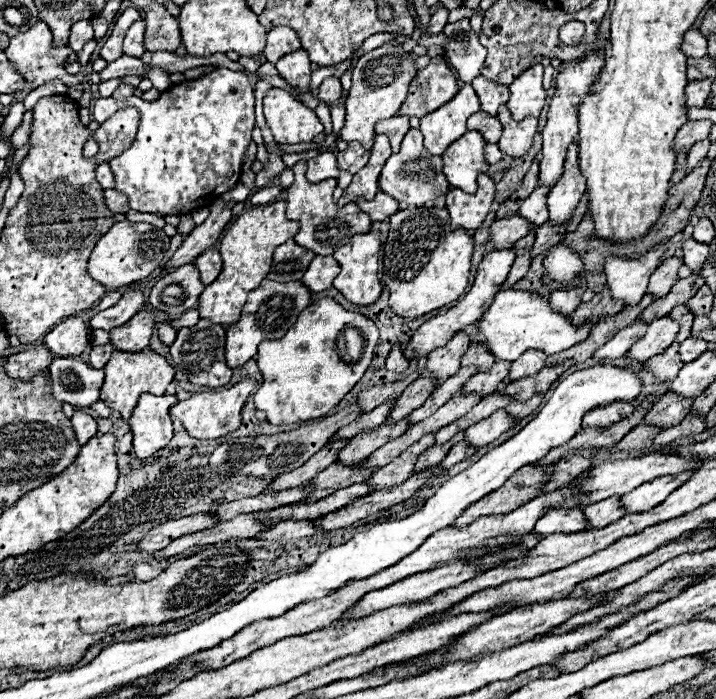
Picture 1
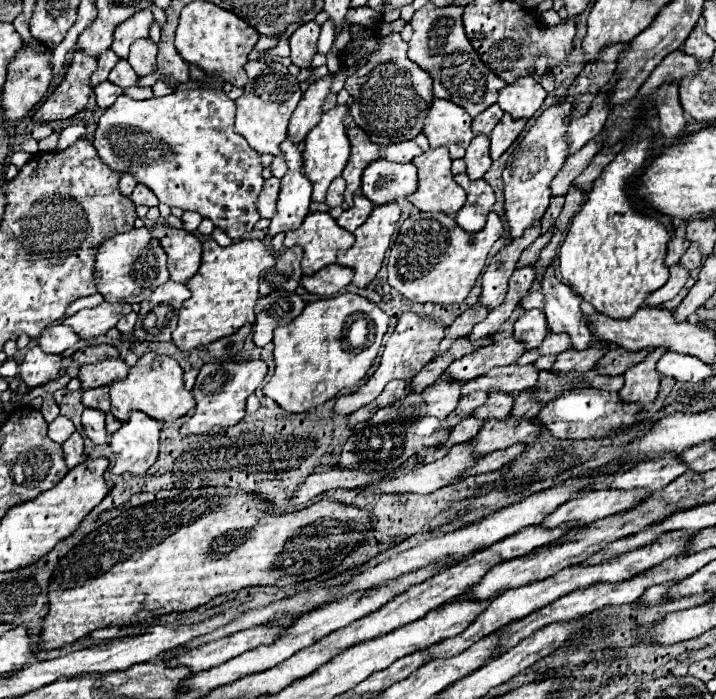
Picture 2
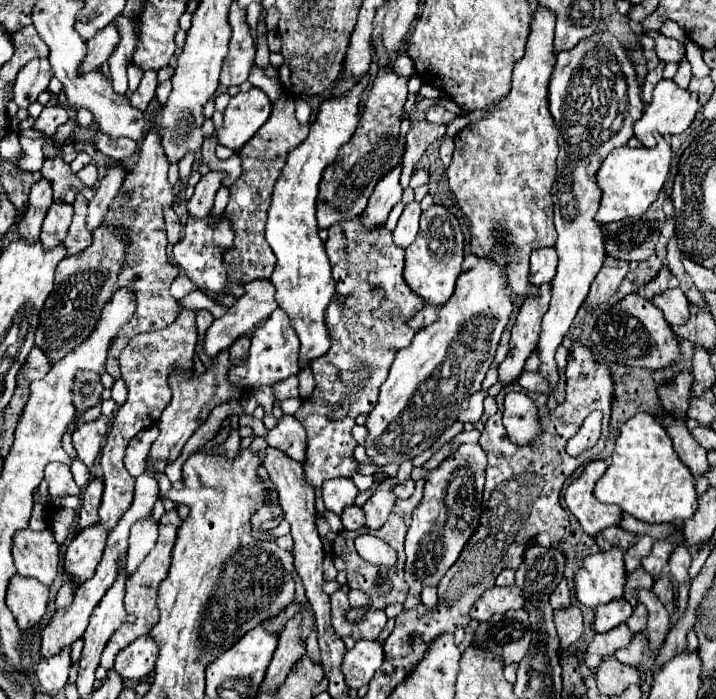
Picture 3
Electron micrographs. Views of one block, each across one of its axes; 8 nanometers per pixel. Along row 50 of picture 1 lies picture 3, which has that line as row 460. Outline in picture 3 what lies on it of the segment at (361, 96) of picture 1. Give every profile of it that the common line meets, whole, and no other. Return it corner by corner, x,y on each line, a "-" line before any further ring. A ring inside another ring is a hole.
482,258
478,266
462,272
456,280
456,290
452,298
440,308
440,316
434,324
422,328
412,338
408,348
402,348
390,368
386,382
380,386
378,404
366,418
368,438
366,456
374,466
382,468
388,464
400,464
404,458
414,458
428,450
468,408
468,398
480,390
480,384
494,360
500,336
508,324
512,312
512,300
506,292
506,274
492,260

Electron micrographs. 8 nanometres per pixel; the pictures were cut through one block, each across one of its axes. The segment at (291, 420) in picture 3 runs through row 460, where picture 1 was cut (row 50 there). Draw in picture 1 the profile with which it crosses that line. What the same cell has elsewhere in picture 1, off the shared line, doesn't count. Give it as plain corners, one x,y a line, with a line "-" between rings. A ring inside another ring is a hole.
306,50
290,52
282,56
276,62
278,74
296,90
296,92
308,92
310,90
310,60

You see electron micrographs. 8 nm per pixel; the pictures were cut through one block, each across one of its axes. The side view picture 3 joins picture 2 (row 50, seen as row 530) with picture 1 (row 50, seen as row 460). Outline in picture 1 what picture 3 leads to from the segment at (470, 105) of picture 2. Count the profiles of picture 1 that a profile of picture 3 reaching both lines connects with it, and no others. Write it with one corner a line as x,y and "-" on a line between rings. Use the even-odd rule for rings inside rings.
462,18
454,24
446,24
442,30
448,36
448,44
444,44
444,58
456,70
460,82
472,82
486,58
486,48
478,42
478,34
470,28
468,18

